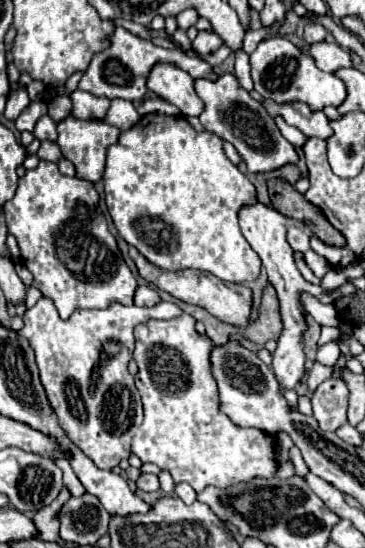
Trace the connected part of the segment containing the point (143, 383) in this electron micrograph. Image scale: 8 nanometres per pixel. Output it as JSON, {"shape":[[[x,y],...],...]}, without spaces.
{"shape":[[[181,314],[171,320],[149,320],[135,328],[135,362],[139,372],[135,376],[135,386],[141,394],[145,420],[139,426],[133,438],[133,454],[141,458],[141,462],[157,464],[161,470],[167,470],[173,480],[187,482],[195,492],[201,492],[205,486],[227,488],[235,486],[243,480],[253,478],[273,478],[279,462],[277,462],[277,440],[275,436],[259,430],[259,428],[241,428],[229,420],[227,414],[221,412],[217,382],[211,372],[211,352],[215,344],[209,336],[197,334],[195,318],[189,314]]]}

